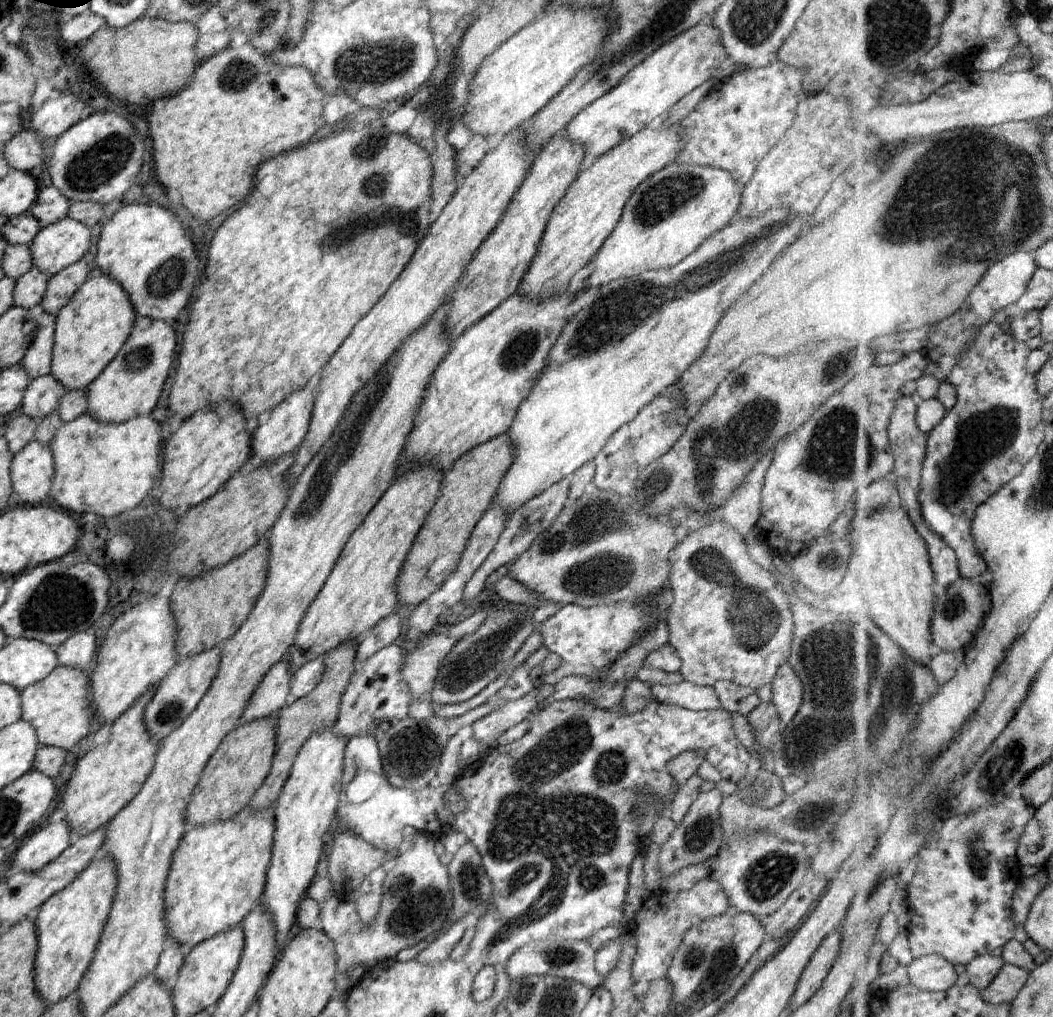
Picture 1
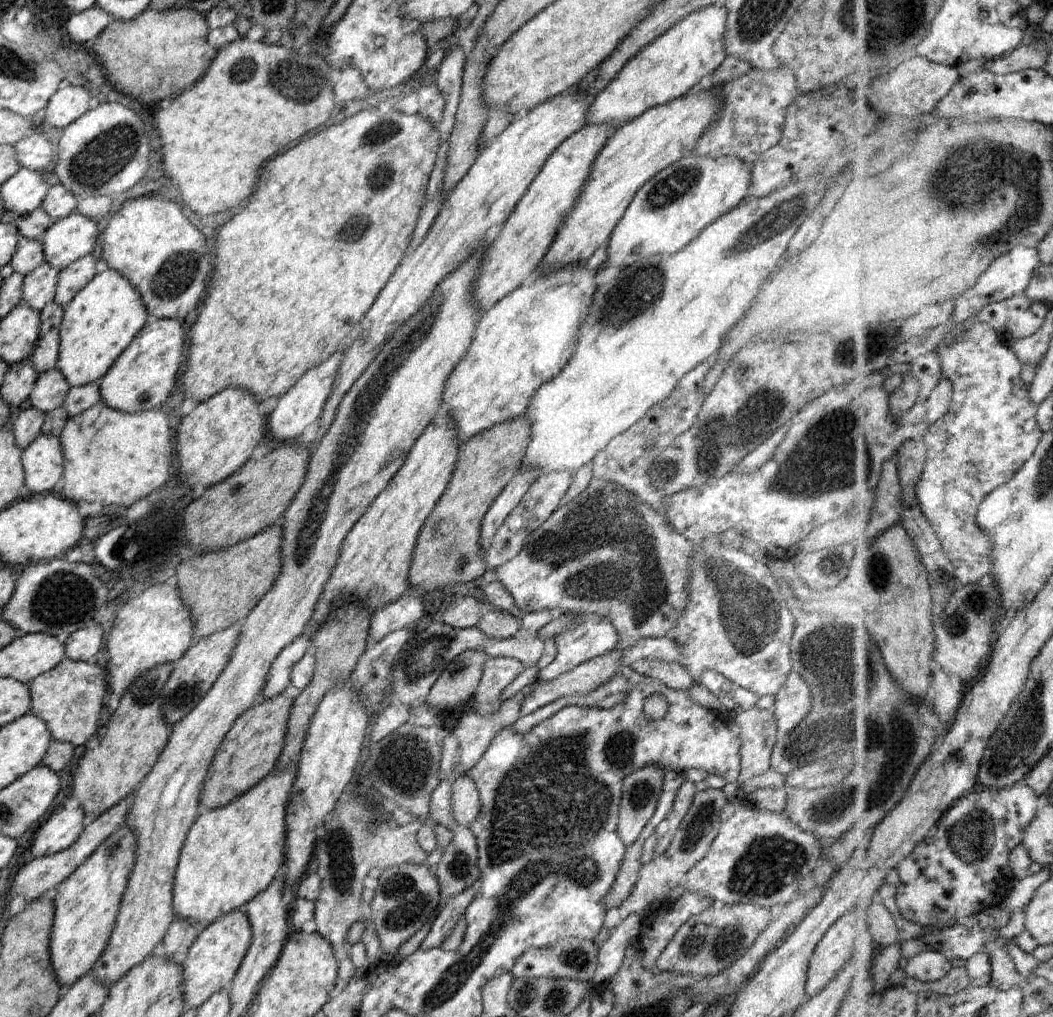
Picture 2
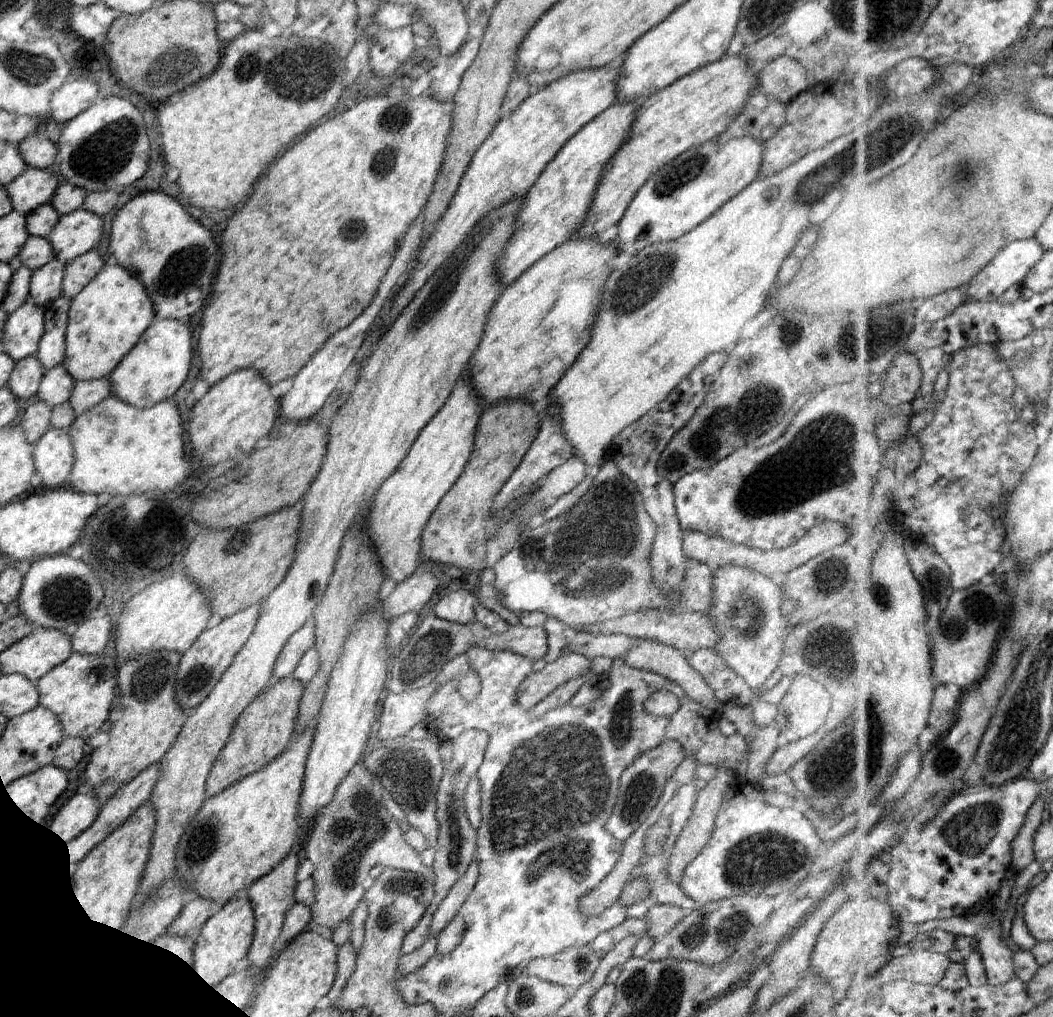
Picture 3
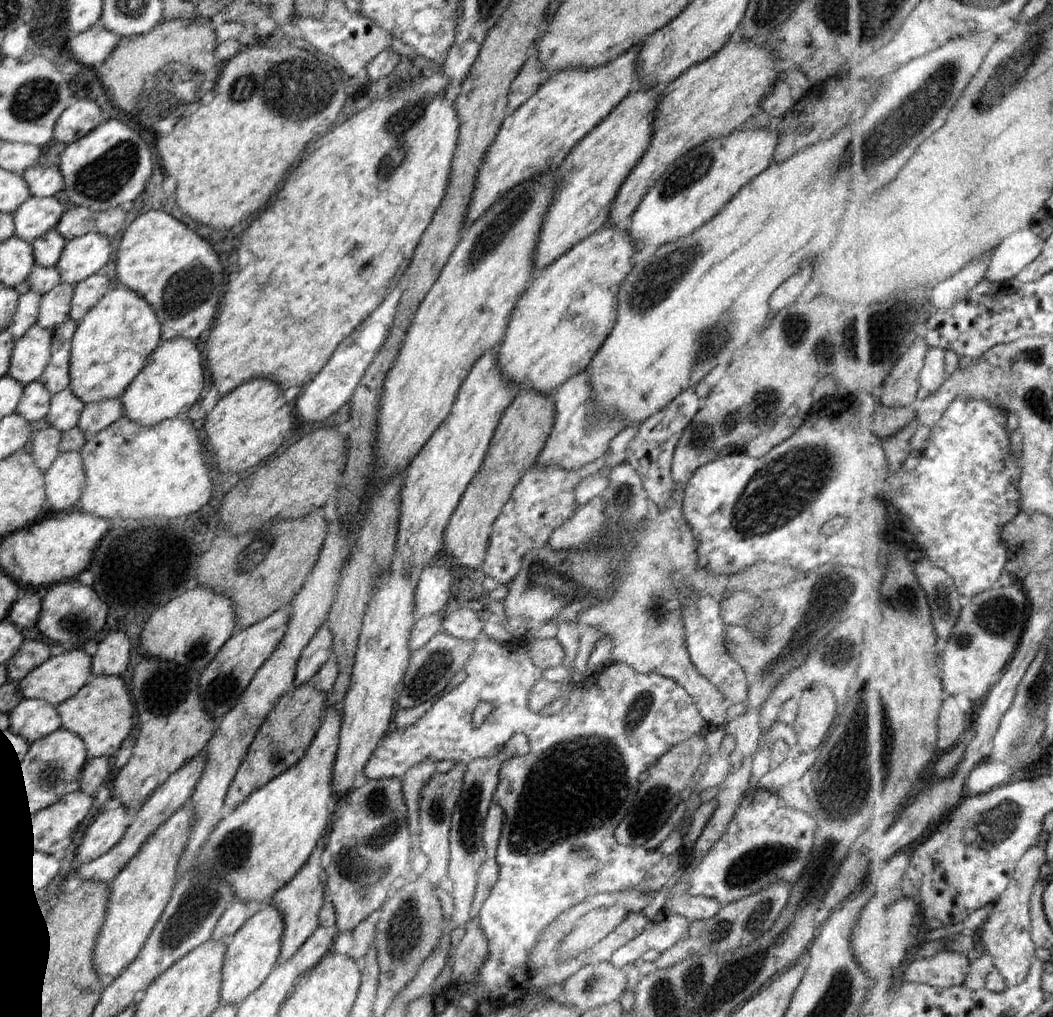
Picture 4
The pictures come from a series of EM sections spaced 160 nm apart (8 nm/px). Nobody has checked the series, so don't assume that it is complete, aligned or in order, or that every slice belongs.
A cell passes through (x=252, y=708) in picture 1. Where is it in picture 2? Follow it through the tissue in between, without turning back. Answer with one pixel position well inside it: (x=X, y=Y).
(x=280, y=674)

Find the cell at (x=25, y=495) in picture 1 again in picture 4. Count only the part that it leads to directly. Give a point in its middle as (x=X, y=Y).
(x=64, y=481)

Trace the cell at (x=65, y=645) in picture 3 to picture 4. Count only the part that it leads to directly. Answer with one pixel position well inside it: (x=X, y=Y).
(x=61, y=677)

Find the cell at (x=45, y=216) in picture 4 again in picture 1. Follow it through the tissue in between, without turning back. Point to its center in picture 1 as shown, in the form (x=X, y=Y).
(x=14, y=196)

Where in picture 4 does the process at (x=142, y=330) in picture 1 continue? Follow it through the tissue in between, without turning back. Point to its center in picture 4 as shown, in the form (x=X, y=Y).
(x=170, y=384)

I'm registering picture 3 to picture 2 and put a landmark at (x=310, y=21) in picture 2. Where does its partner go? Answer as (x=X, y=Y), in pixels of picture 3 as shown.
(x=310, y=21)

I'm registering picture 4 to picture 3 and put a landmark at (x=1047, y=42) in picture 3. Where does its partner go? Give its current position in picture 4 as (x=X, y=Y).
(x=1041, y=42)

